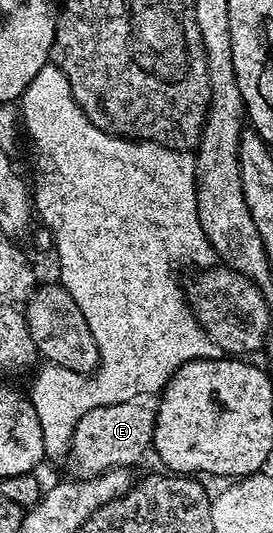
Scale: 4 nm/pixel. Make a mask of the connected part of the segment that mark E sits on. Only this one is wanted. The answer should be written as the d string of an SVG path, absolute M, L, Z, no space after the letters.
M141 394L127 403L95 407L83 414L70 440L69 458L72 458L75 474L80 479L92 479L109 469L134 467L153 443L157 402L156 395Z

